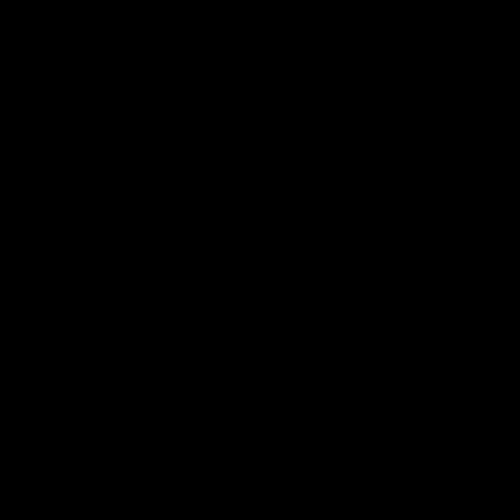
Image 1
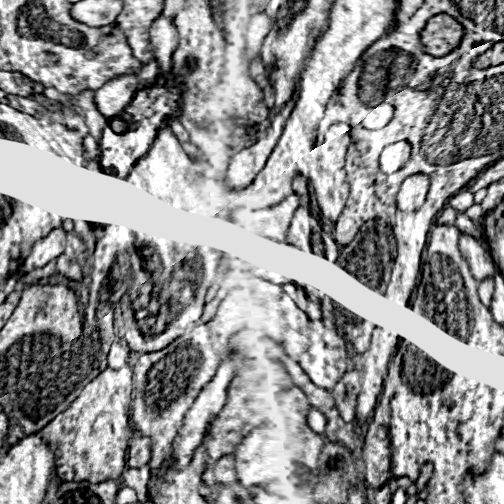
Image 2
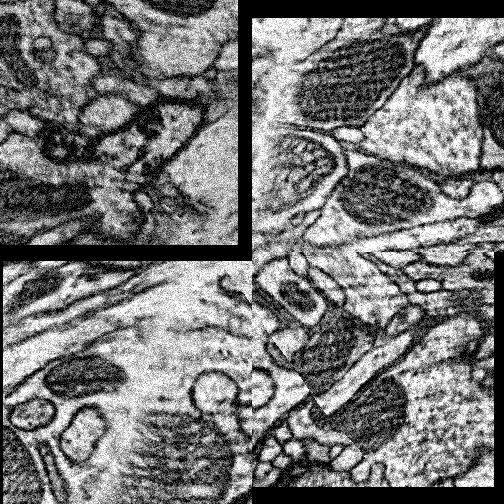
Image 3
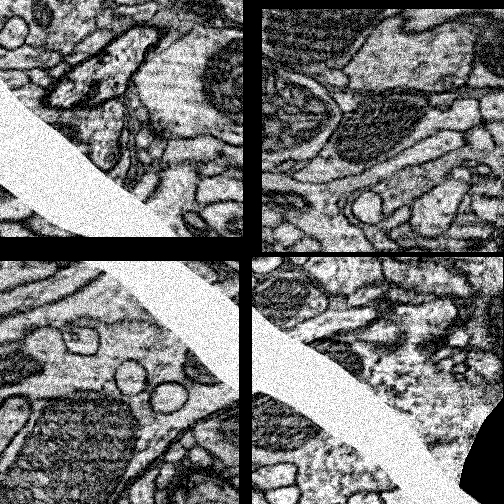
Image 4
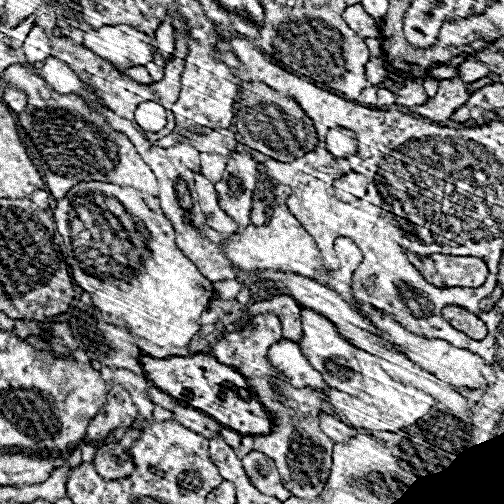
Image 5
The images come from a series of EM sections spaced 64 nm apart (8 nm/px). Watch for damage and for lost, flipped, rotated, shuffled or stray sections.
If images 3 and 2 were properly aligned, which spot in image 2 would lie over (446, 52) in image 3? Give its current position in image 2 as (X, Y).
(38, 461)

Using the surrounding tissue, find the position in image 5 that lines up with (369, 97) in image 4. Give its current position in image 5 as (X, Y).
(47, 168)

